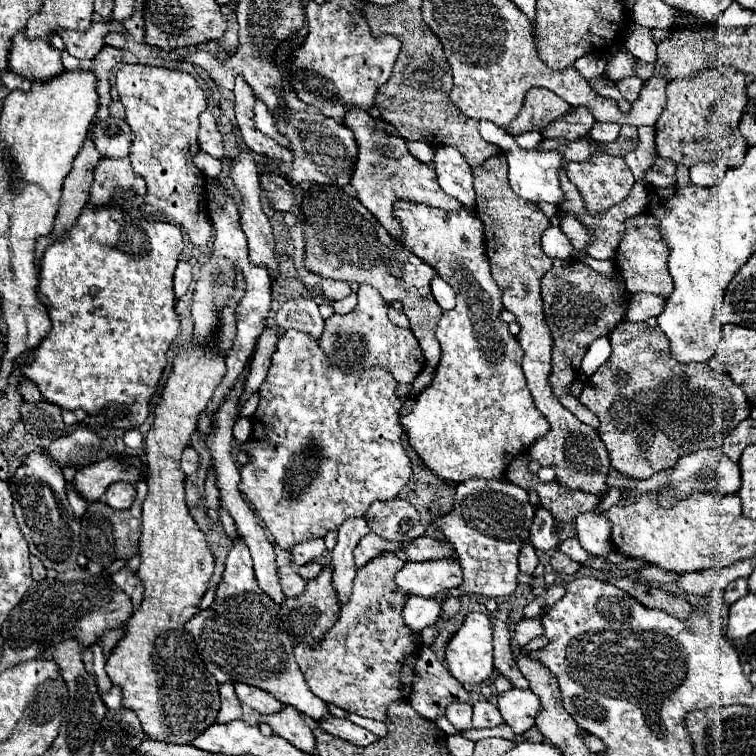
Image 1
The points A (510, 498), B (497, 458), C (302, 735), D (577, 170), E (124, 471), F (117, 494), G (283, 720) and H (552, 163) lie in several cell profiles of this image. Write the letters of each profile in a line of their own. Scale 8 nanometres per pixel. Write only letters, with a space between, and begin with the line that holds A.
A
B
C G
D
E
F
H

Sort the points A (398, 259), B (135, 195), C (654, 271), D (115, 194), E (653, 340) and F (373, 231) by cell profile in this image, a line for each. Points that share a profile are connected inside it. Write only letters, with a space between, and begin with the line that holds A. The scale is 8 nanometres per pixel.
A F
B D
C
E

